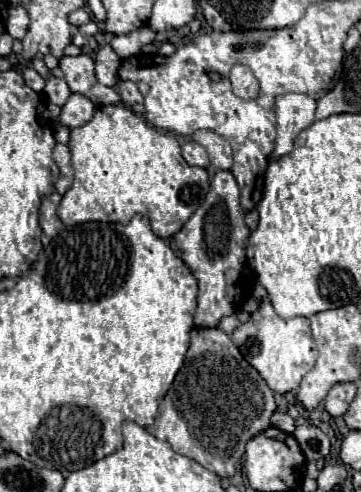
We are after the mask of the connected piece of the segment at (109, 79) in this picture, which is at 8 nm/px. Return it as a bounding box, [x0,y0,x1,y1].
[96,45,122,87]

